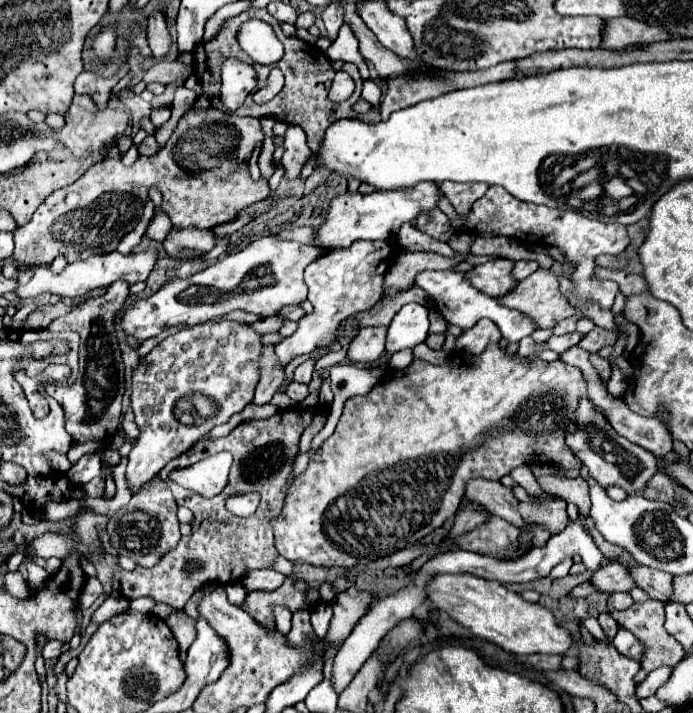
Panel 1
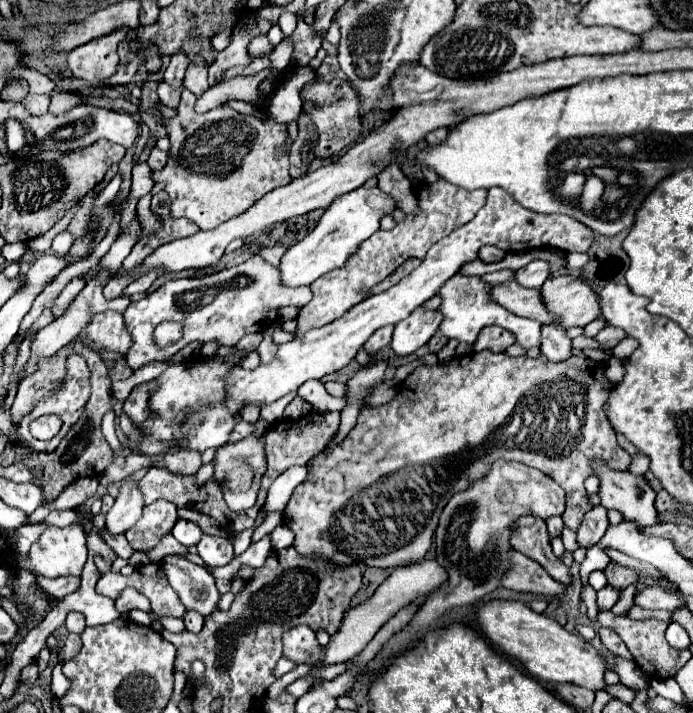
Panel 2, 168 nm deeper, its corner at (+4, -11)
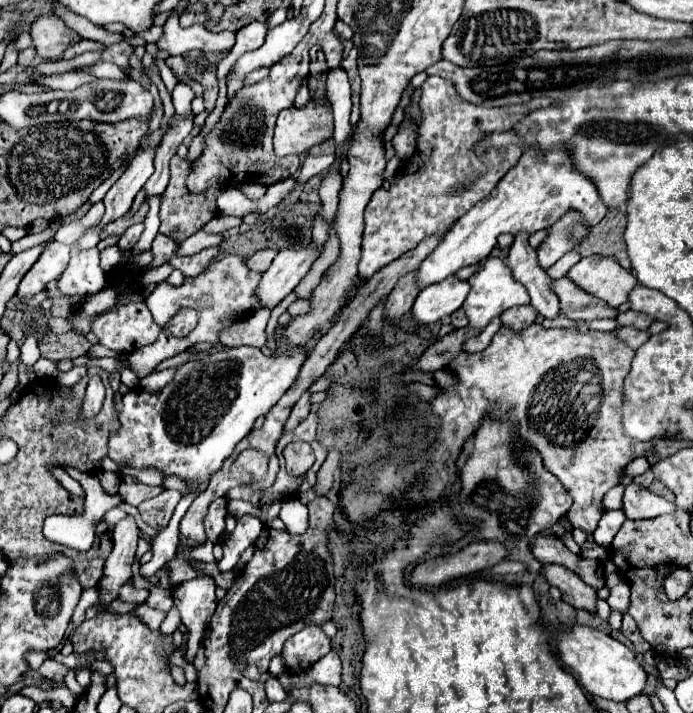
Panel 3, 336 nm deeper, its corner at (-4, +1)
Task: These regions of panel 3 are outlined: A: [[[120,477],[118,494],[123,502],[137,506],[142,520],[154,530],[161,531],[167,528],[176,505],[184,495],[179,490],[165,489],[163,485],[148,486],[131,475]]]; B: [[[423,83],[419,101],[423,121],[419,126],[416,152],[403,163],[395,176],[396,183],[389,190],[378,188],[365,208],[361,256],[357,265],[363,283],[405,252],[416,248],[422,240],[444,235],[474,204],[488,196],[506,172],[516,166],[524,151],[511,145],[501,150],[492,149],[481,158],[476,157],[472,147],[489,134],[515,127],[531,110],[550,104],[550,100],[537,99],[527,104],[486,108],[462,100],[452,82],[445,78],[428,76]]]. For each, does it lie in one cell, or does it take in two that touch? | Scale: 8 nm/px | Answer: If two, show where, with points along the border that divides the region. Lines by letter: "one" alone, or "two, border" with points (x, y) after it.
A: two, border (165, 489), (153, 497), (144, 499), (138, 506)
B: one

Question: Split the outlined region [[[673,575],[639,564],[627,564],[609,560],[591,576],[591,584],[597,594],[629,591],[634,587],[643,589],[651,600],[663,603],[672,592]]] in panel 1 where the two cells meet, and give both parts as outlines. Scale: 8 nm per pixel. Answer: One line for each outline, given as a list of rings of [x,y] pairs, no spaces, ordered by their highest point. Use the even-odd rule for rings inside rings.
[[[613,560],[602,564],[596,572],[593,572],[591,584],[594,585],[597,594],[629,591],[629,589],[636,587],[632,577],[625,572],[623,563]]]
[[[623,563],[623,567],[625,567],[625,572],[632,577],[633,584],[639,589],[643,589],[651,600],[666,603],[672,592],[673,575],[635,563]]]

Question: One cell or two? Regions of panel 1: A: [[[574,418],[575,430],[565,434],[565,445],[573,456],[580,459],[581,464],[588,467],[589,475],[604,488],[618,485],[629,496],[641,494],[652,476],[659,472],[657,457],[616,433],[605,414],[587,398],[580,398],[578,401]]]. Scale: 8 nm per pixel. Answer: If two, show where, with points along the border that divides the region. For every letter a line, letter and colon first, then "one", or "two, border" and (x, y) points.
A: one

